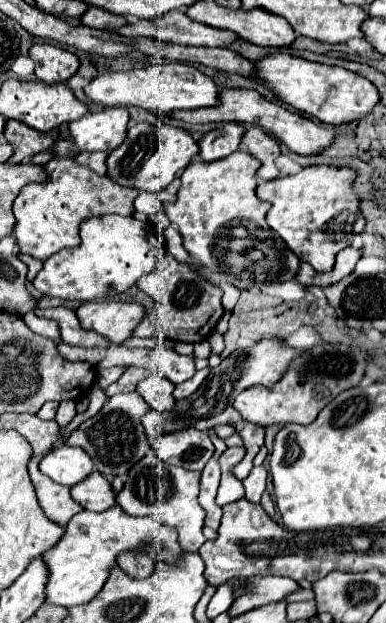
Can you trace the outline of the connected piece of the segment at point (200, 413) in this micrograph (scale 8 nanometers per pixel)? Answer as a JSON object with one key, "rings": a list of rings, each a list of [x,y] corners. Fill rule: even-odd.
{"rings":[[[263,339],[251,351],[235,351],[233,355],[223,359],[223,363],[219,367],[211,369],[209,377],[201,383],[201,389],[197,389],[197,393],[189,395],[187,399],[179,399],[171,411],[153,413],[153,409],[149,409],[145,413],[145,417],[141,417],[141,425],[143,425],[147,439],[153,441],[161,433],[173,433],[173,431],[181,431],[181,429],[189,429],[189,427],[209,431],[211,427],[231,423],[235,427],[235,433],[243,439],[243,447],[245,447],[245,457],[231,469],[231,473],[237,479],[245,479],[253,467],[253,457],[257,455],[259,447],[265,443],[265,429],[251,425],[243,417],[237,417],[237,411],[233,409],[233,401],[241,391],[245,391],[253,385],[267,385],[267,387],[273,385],[277,379],[281,379],[281,373],[285,373],[285,369],[289,369],[289,361],[293,361],[293,357],[297,357],[297,353],[299,353],[299,349],[285,347],[279,339]]]}

